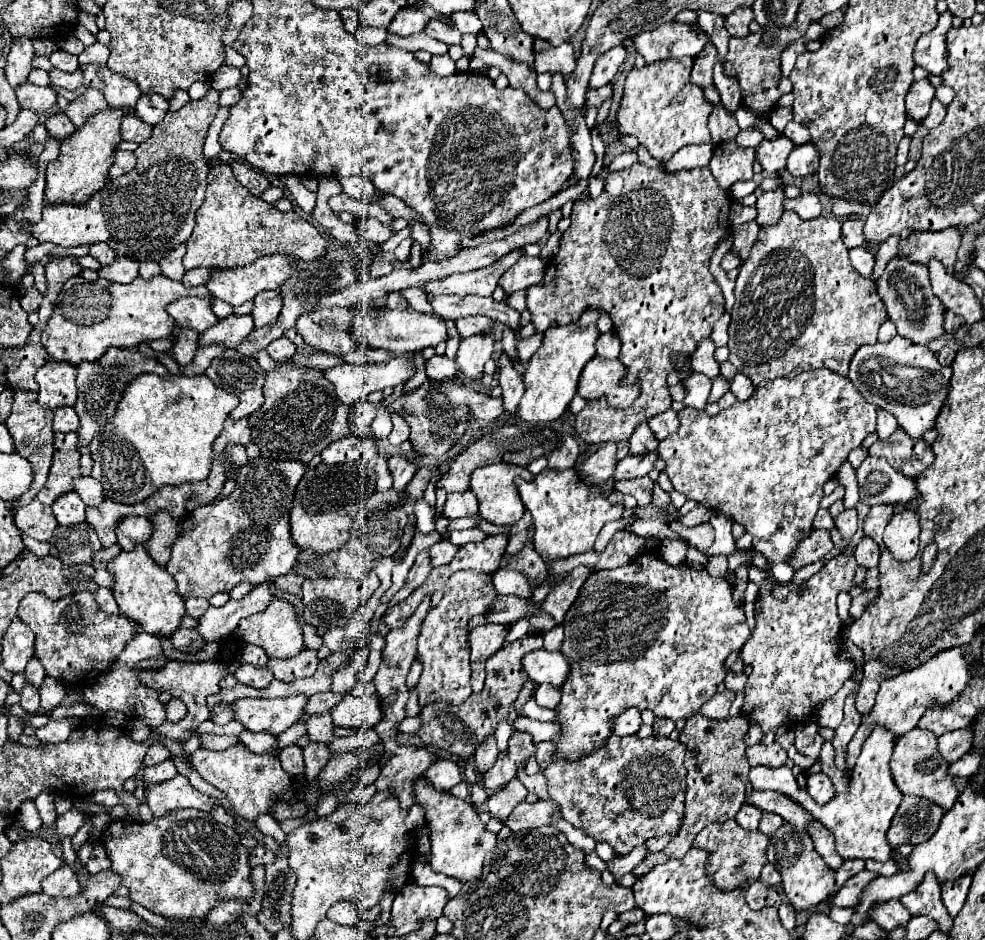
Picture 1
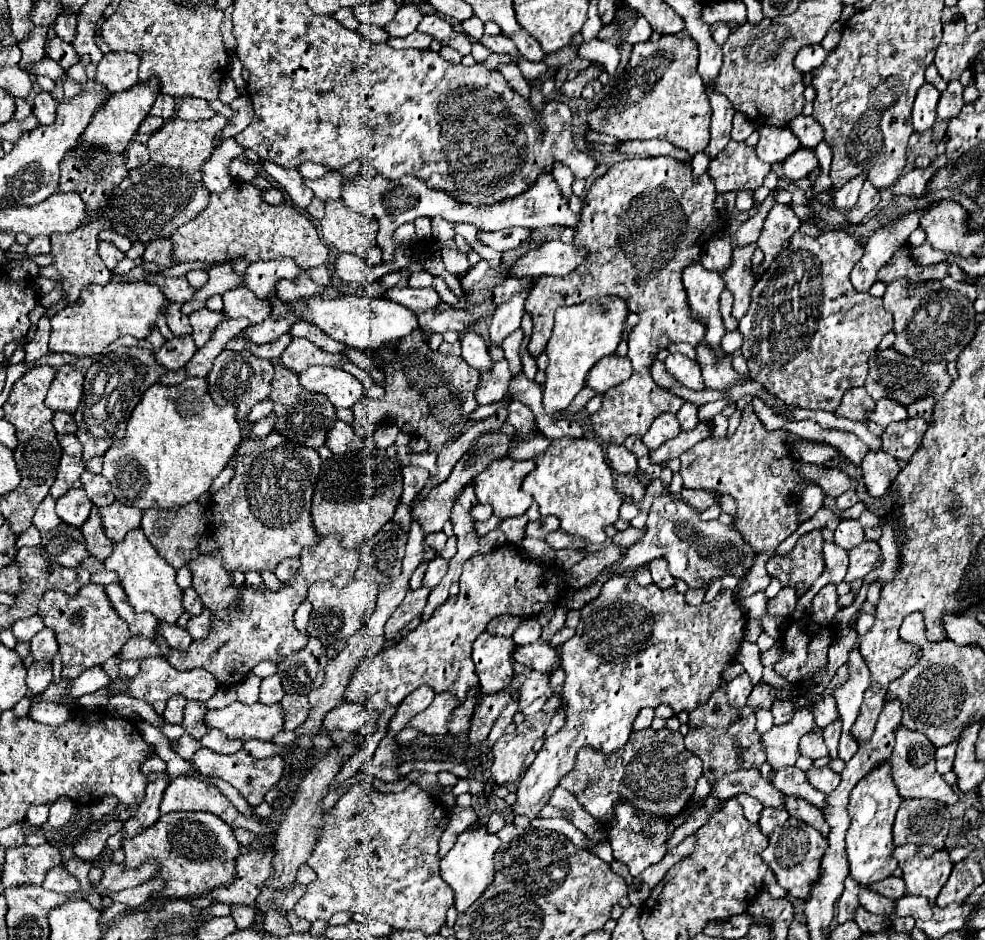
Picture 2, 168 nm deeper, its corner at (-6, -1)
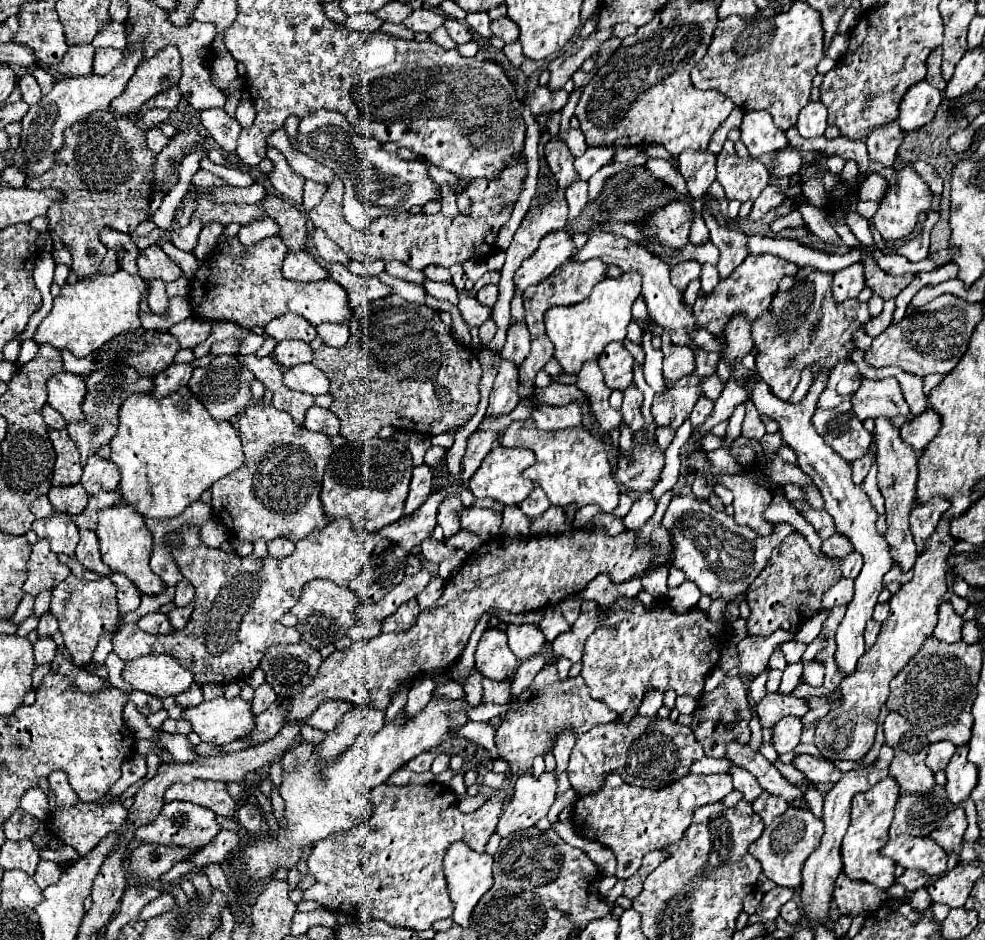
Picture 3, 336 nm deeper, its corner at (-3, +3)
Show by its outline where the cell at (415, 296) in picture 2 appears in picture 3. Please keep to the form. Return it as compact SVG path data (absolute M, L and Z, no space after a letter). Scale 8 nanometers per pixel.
M341 263L329 265L329 277L333 281L337 281L341 287L345 287L345 291L349 293L351 307L359 307L359 305L365 305L369 301L387 299L387 297L393 295L393 289L383 285L379 281L379 277L361 277L361 275L355 275L355 273L351 273Z

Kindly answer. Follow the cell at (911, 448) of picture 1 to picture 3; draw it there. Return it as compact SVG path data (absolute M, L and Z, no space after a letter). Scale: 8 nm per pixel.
M925 409L921 415L913 417L911 421L903 423L899 433L901 433L901 439L913 447L913 451L921 451L939 431L939 417L931 411L931 409Z

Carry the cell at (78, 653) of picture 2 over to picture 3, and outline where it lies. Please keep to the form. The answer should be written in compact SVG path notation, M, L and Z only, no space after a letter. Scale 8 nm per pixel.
M67 577L63 583L53 587L53 597L51 597L51 615L59 621L59 631L65 639L65 647L69 649L73 663L77 667L85 667L93 651L99 645L99 639L105 633L115 633L119 627L119 611L117 611L117 595L115 587L107 577L101 577L97 581L85 581L79 577Z

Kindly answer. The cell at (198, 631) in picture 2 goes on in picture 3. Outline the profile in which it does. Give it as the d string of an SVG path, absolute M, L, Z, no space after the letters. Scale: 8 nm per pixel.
M189 603L187 607L177 607L175 611L169 613L169 619L171 619L171 625L175 629L183 629L187 625L187 621L191 619L191 613L193 613L193 605Z

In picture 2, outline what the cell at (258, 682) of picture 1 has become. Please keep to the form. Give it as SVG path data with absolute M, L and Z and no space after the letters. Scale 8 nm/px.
M270 675L270 677L262 679L262 685L260 685L260 703L274 705L282 697L284 697L284 689L280 685L280 677L278 675Z

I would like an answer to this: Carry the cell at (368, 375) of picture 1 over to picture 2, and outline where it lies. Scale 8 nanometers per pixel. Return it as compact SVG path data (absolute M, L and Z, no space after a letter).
M314 365L298 377L306 391L326 395L334 407L352 407L364 393L362 383L338 367Z

